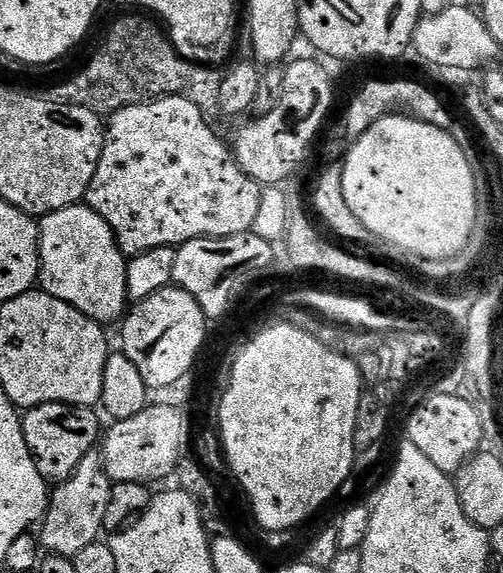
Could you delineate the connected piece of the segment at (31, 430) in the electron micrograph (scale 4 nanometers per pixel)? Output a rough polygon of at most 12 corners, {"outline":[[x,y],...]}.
{"outline":[[44,403],[22,415],[42,477],[59,485],[102,439],[91,407]]}

